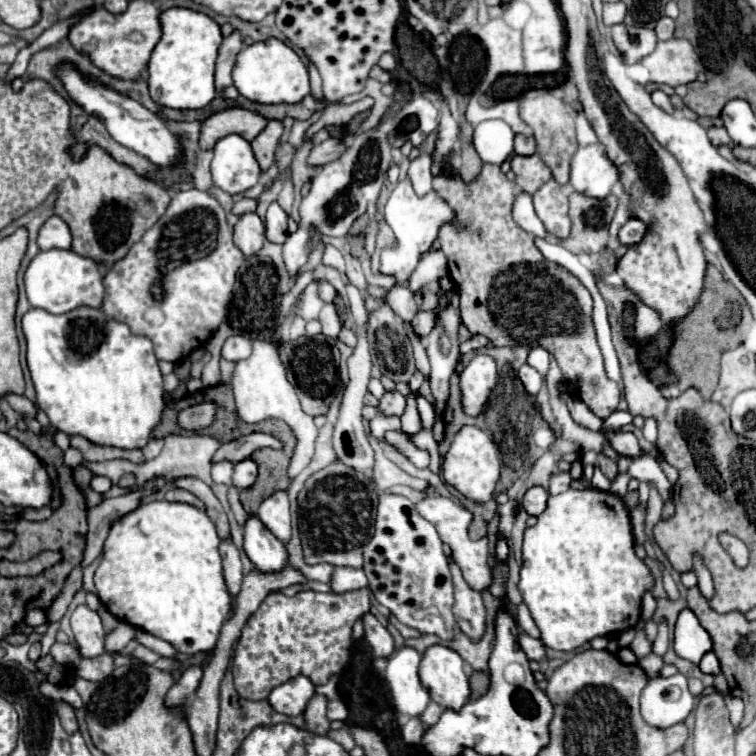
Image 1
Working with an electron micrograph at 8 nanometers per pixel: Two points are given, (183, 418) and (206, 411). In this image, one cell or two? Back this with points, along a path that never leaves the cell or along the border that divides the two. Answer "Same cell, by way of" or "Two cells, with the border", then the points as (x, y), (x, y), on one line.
Same cell, by way of (197, 421)

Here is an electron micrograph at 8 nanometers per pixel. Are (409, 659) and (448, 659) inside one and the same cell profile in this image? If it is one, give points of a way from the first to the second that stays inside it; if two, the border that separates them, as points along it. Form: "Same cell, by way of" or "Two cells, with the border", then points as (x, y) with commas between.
Two cells, with the border (423, 655), (421, 666), (419, 667), (419, 677), (421, 678), (422, 686), (425, 686), (425, 689), (428, 691), (428, 694), (430, 694), (431, 701)

